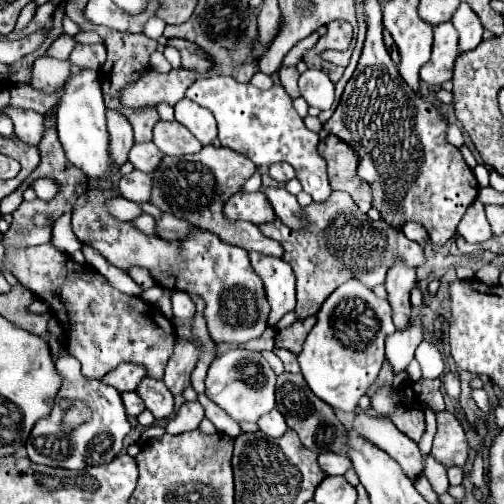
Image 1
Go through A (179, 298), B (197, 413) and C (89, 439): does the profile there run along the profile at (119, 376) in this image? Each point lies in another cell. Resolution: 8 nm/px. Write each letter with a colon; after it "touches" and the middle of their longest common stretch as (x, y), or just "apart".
A: apart
B: apart
C: touches (111, 385)

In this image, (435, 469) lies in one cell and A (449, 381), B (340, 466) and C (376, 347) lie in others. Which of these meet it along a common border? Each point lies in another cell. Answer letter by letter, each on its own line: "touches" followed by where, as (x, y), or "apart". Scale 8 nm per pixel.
A: apart
B: apart
C: apart

